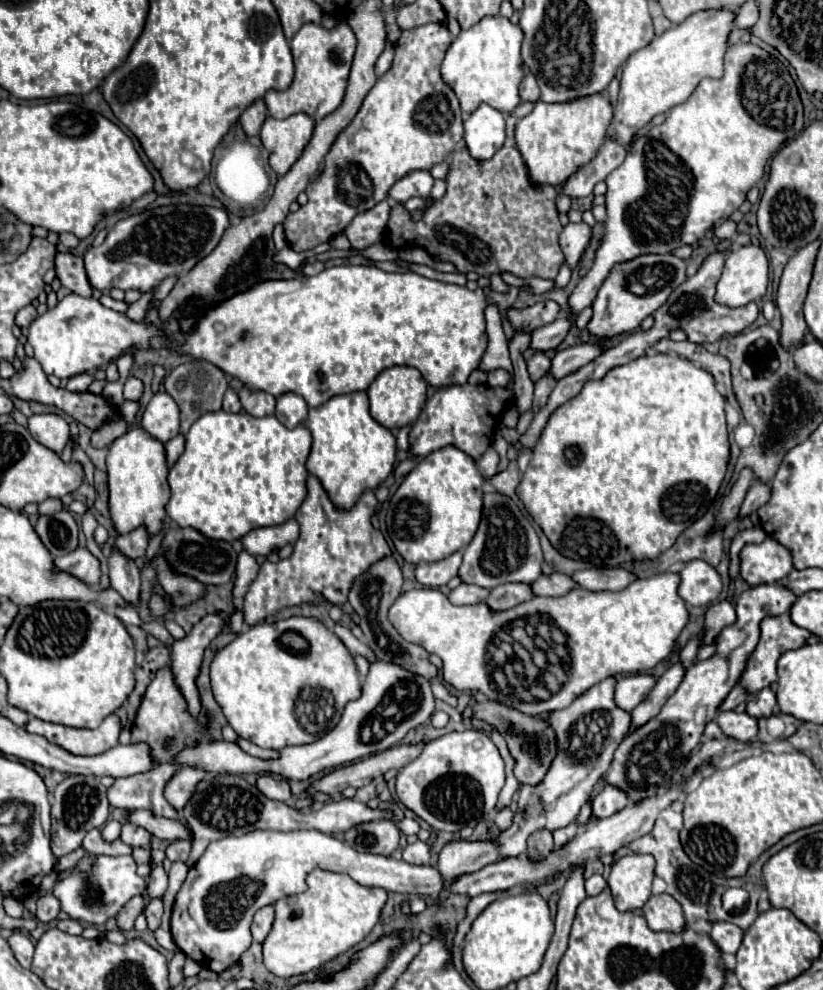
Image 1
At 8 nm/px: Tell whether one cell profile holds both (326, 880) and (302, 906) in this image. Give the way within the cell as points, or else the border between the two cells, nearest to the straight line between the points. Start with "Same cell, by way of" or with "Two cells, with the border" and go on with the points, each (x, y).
Same cell, by way of (319, 896)

